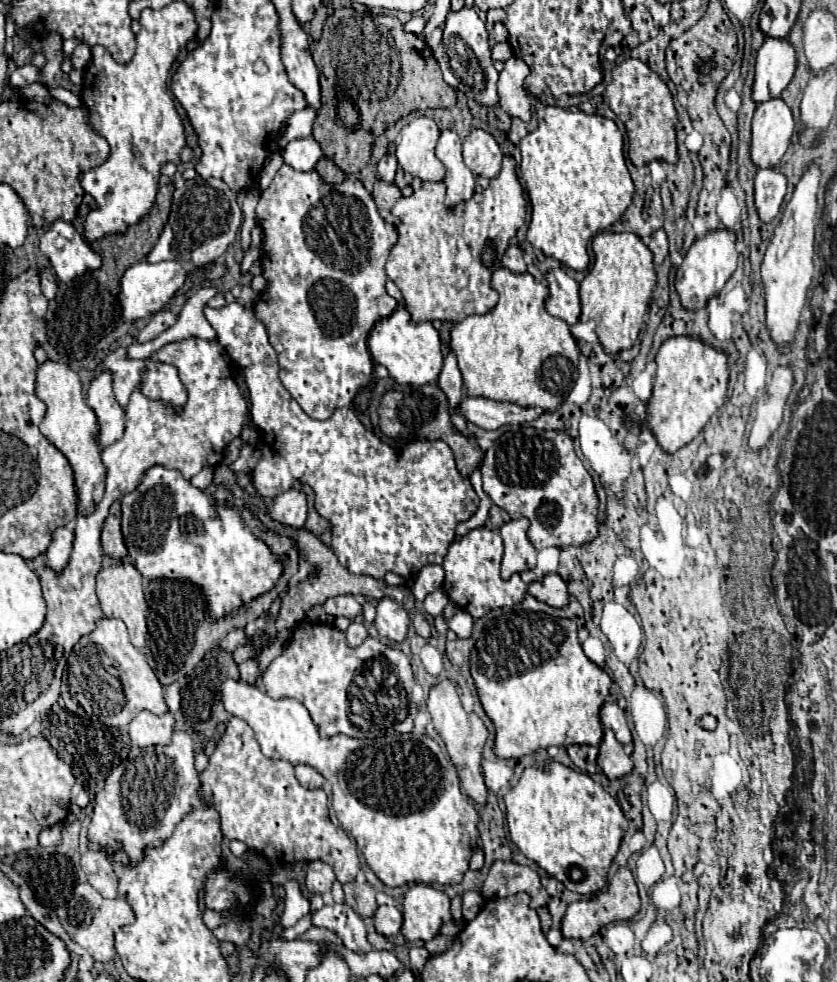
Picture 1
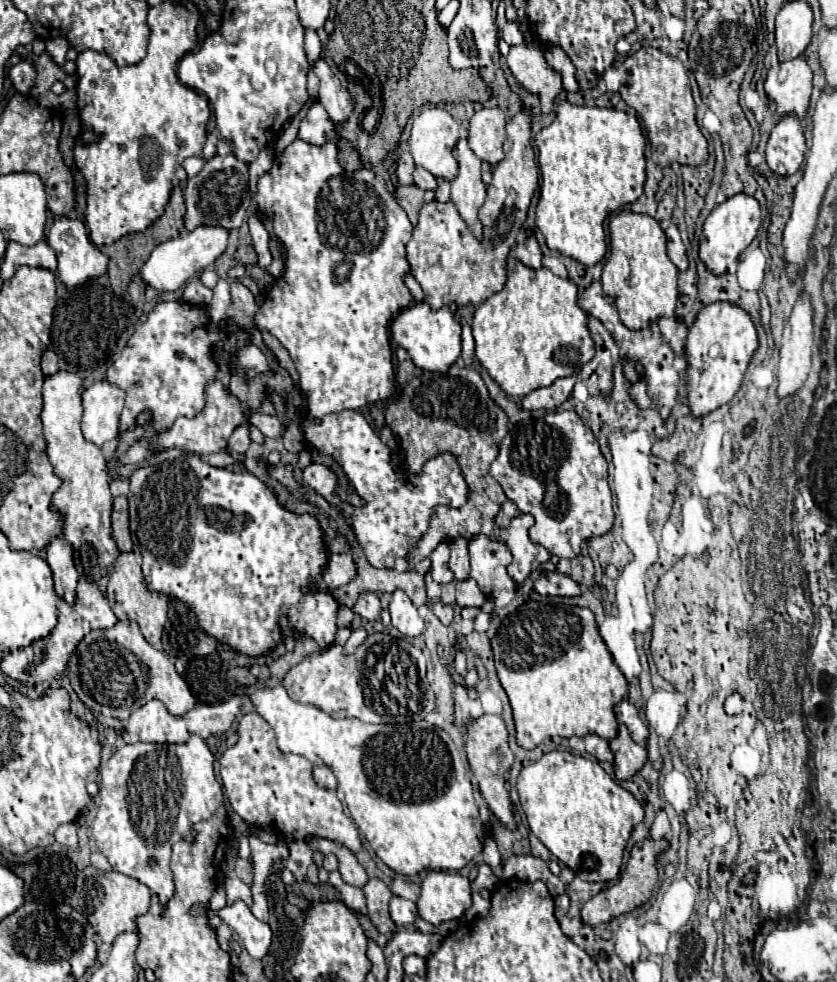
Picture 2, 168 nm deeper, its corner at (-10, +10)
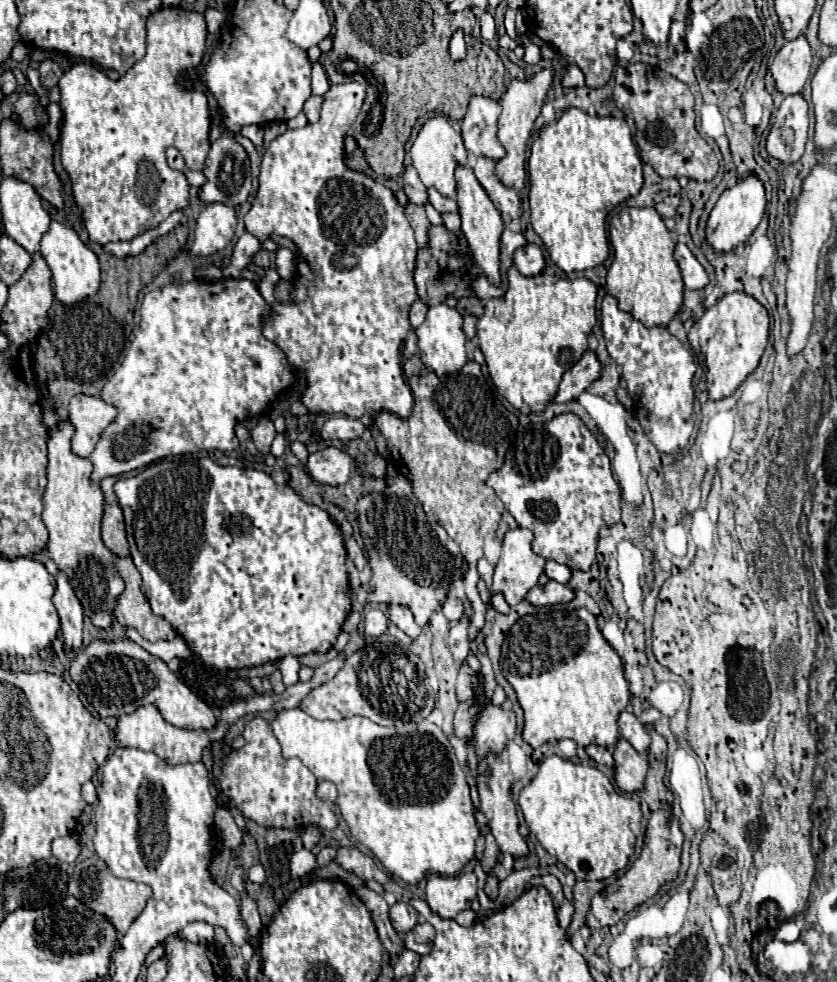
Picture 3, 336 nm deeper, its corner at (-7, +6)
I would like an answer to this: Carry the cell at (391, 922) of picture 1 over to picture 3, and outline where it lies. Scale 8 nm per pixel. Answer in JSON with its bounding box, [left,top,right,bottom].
[390,901,418,935]

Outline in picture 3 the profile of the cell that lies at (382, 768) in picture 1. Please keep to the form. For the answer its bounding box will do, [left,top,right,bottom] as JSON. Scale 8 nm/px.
[272,709,478,883]

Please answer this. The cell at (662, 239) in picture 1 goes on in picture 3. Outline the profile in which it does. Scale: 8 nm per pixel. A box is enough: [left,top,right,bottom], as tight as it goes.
[674,243,708,289]

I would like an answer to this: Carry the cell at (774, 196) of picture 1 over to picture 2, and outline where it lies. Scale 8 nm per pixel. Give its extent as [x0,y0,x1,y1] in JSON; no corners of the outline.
[767,113,805,175]

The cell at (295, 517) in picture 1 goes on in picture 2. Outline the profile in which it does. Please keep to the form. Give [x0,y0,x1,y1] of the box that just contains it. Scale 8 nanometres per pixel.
[303,463,337,499]

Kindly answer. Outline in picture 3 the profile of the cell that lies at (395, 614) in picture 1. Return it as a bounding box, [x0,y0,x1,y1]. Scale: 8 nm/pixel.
[390,605,422,639]

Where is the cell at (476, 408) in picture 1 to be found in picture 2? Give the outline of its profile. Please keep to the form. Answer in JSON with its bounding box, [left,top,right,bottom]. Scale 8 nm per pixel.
[519,373,577,411]

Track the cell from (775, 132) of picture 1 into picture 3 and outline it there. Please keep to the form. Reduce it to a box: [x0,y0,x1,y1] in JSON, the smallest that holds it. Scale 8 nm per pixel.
[770,35,812,95]

